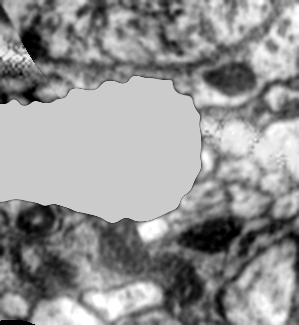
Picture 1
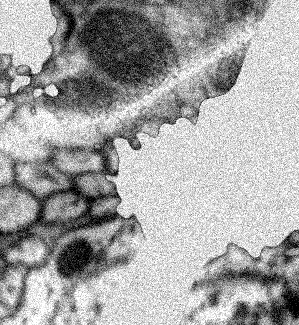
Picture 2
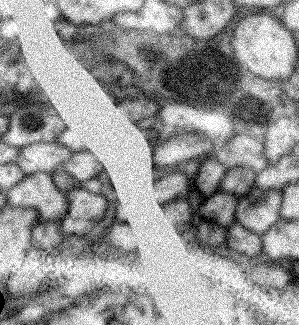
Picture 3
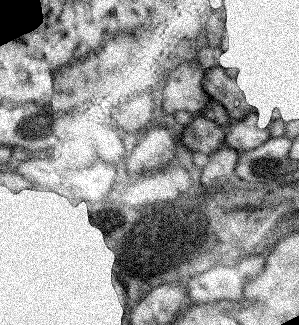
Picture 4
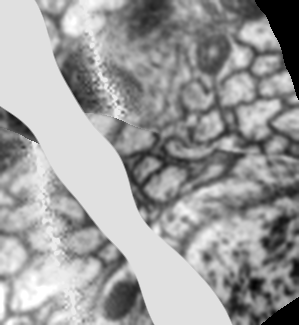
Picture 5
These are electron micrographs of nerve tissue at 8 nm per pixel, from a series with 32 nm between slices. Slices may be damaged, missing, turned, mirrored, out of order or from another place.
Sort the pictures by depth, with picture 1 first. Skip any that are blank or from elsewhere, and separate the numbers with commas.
1, 5, 2, 4, 3

